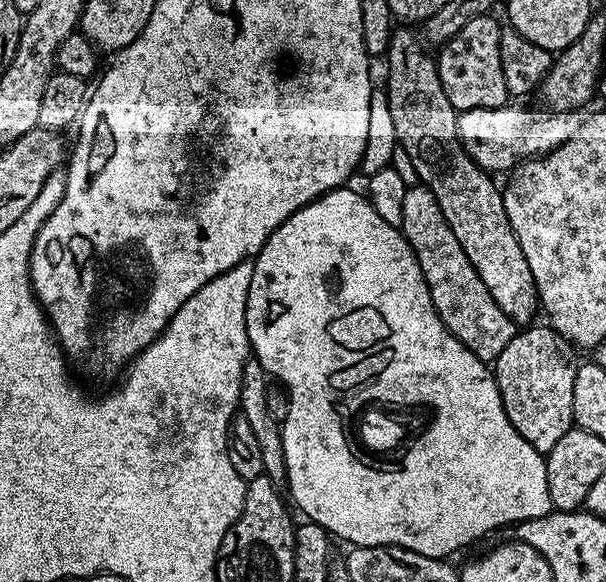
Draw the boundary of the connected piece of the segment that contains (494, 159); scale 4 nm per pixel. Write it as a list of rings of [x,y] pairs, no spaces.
[[[507,103],[500,108],[473,108],[458,114],[458,137],[464,150],[476,163],[491,174],[509,173],[524,160],[546,155],[556,146],[568,142],[568,138],[572,138],[572,134],[576,134],[580,123],[578,112],[551,112],[549,110],[533,112],[530,108],[517,108],[513,103]]]

